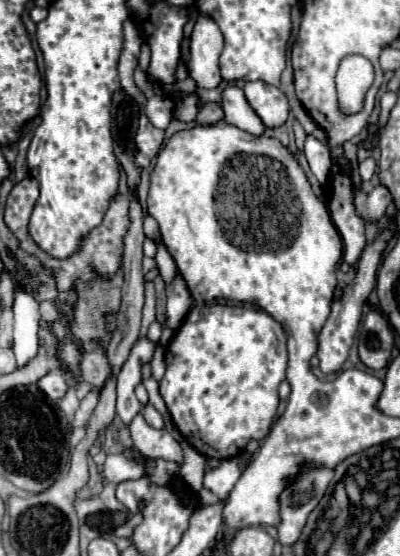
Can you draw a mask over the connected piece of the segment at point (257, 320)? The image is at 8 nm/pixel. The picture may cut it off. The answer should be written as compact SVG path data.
M205 305L191 307L165 349L167 371L161 379L161 397L185 441L207 459L231 459L245 451L251 439L261 441L277 415L279 383L287 369L287 339L283 327L265 311L253 307Z

